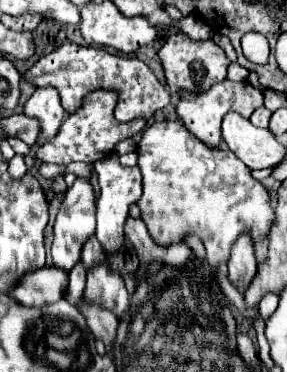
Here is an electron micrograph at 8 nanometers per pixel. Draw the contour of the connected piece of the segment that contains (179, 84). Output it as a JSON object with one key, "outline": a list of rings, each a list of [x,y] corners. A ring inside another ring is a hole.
{"outline":[[[176,32],[176,34],[168,36],[164,46],[158,50],[158,56],[160,56],[164,72],[166,72],[172,100],[176,100],[178,92],[182,92],[182,90],[202,92],[202,90],[208,90],[212,84],[222,82],[226,78],[226,70],[230,64],[230,60],[226,58],[224,50],[218,44],[214,44],[212,40],[196,42],[190,36],[186,36],[184,32]]]}

